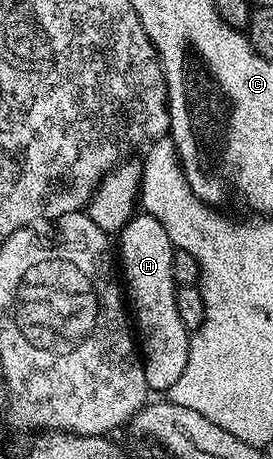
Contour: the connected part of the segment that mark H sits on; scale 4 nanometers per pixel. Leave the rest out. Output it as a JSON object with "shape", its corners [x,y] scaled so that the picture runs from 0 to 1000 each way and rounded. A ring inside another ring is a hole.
{"shape":[[[535,466],[484,471],[480,481],[429,508],[429,575],[443,586],[458,645],[487,682],[491,712],[502,717],[502,749],[516,760],[531,832],[557,856],[582,854],[568,858],[608,858],[645,837],[648,824],[663,824],[663,813],[678,808],[678,789],[692,789],[700,734],[648,675],[648,621],[634,601],[634,562],[645,547],[619,510],[604,510],[604,492],[590,492],[575,475]]]}

